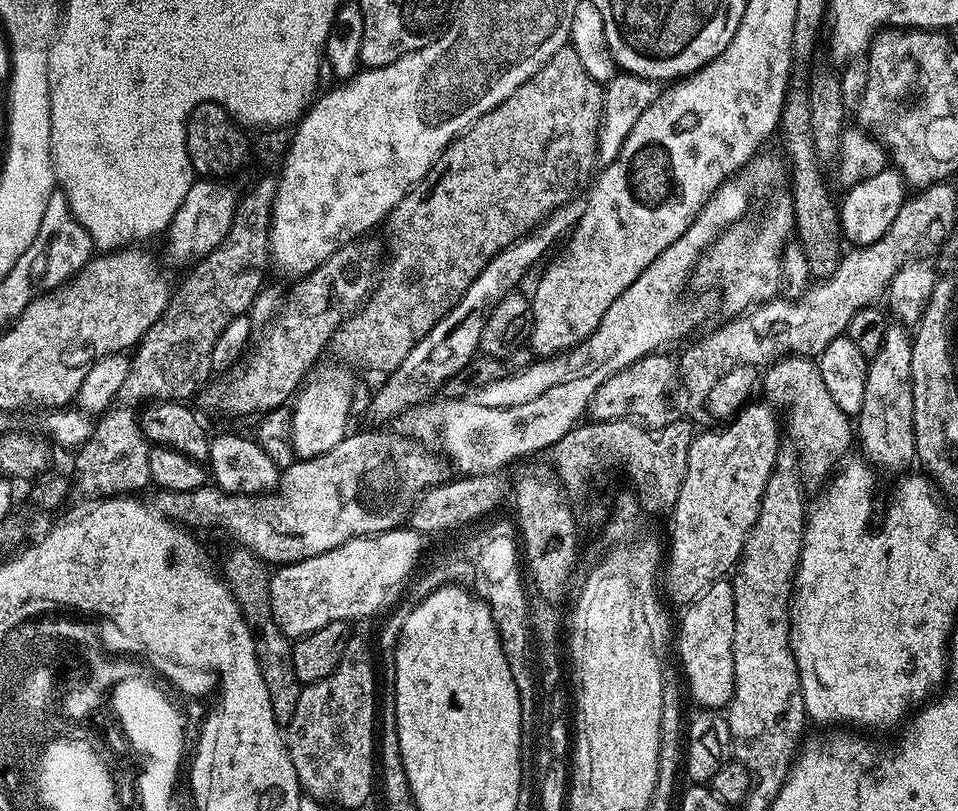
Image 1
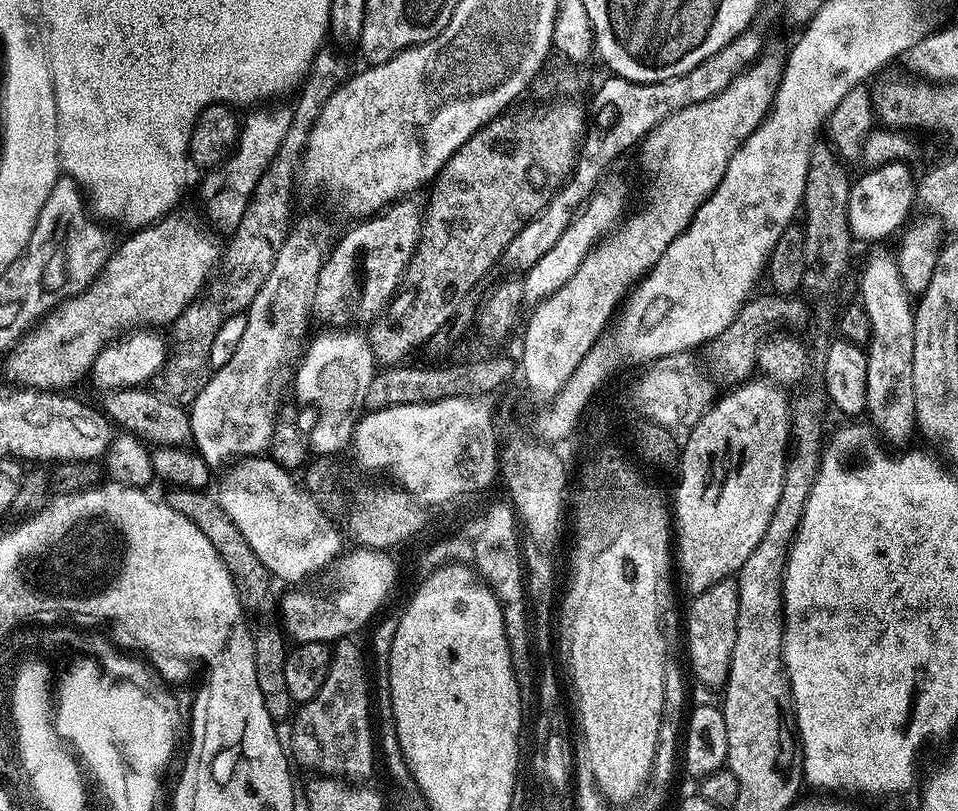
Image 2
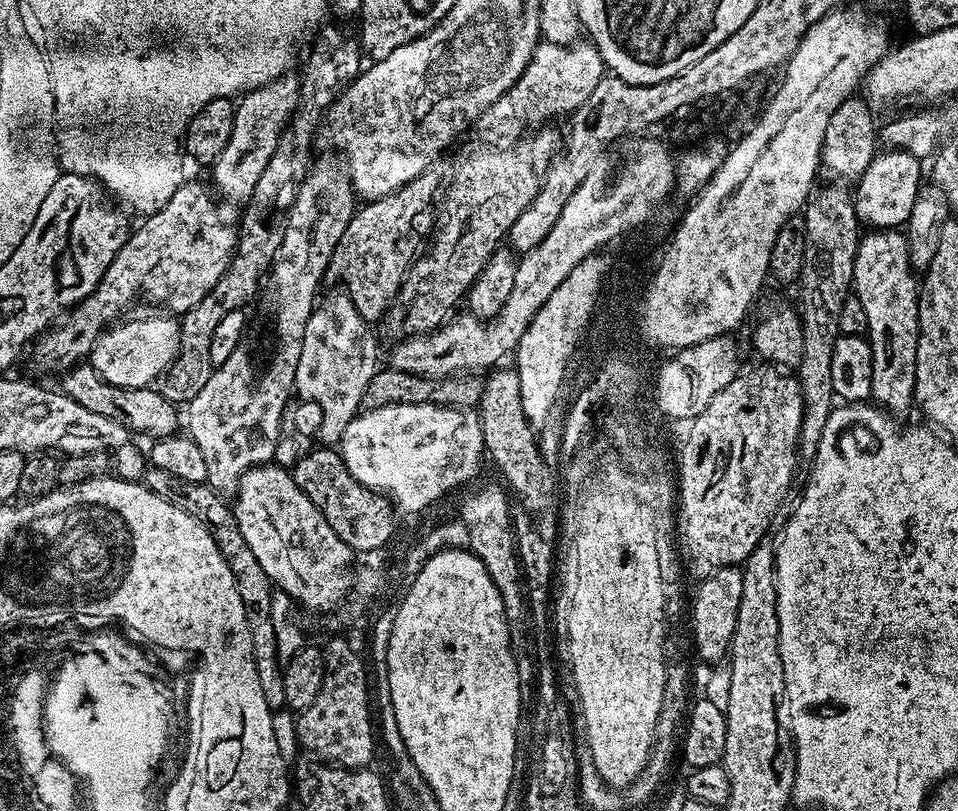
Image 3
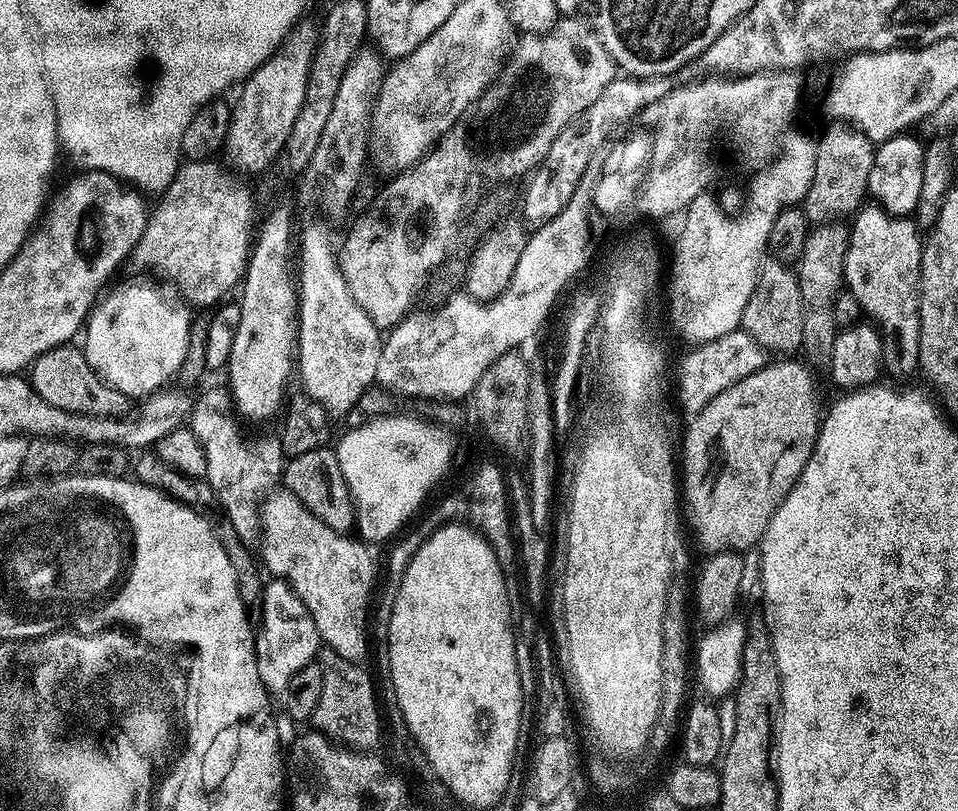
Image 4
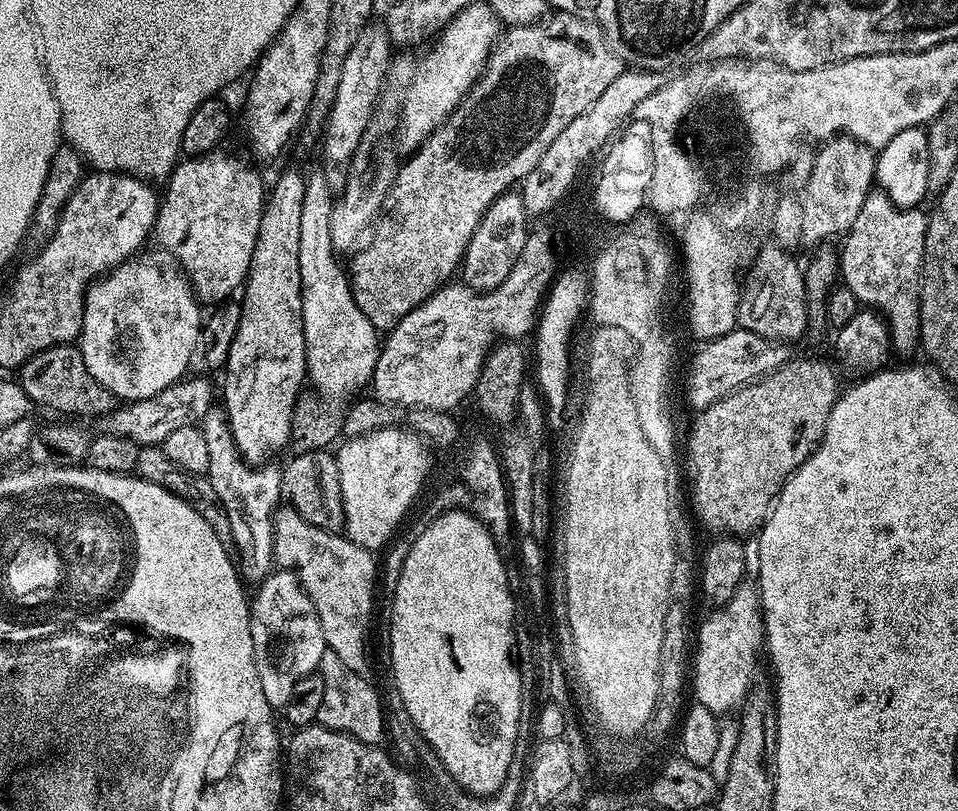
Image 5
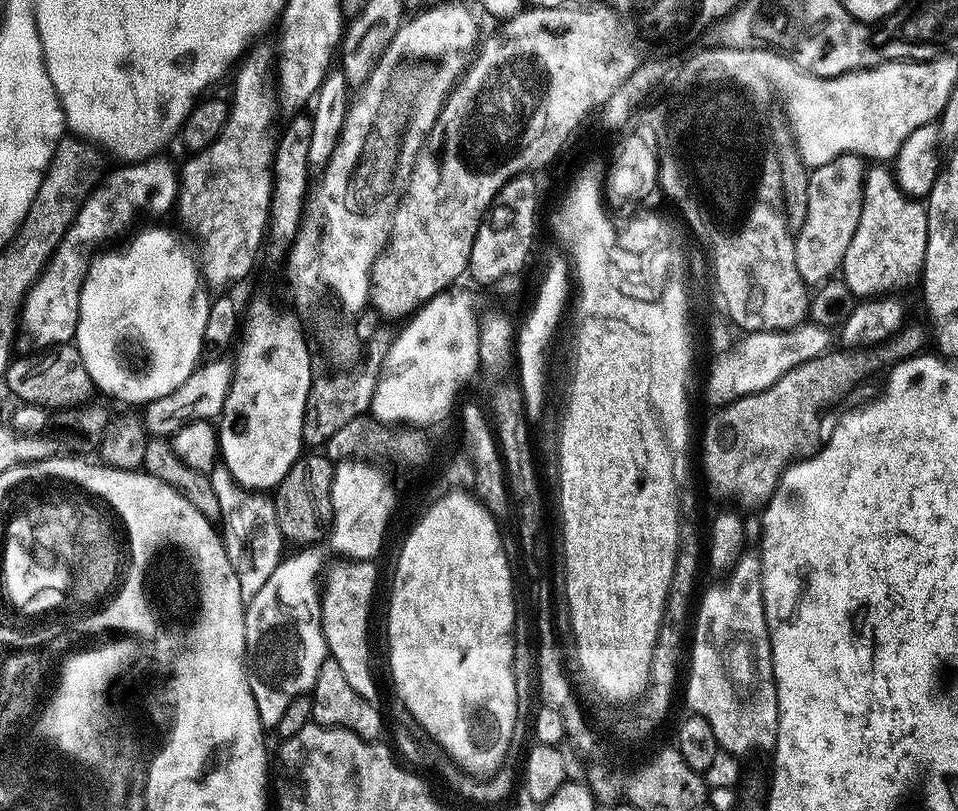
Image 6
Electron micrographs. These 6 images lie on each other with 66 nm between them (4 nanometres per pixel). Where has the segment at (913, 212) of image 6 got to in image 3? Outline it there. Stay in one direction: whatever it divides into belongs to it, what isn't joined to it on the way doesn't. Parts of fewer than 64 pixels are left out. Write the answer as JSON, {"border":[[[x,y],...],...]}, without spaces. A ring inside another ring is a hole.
{"border":[[[868,230],[861,235],[854,258],[852,287],[866,310],[866,339],[872,346],[871,399],[885,412],[900,418],[908,407],[913,407],[916,398],[920,305],[918,280],[908,261],[908,238],[903,231]]]}

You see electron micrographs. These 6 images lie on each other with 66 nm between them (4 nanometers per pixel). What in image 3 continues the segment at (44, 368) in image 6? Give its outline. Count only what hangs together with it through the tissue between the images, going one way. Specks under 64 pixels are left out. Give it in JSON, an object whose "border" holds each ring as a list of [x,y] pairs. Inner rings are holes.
{"border":[[[86,362],[67,370],[61,380],[60,390],[64,395],[73,398],[80,406],[85,406],[86,410],[112,418],[131,433],[138,432],[151,439],[160,439],[175,435],[179,431],[177,405],[161,395],[159,389],[110,384],[100,379],[95,369]]]}

